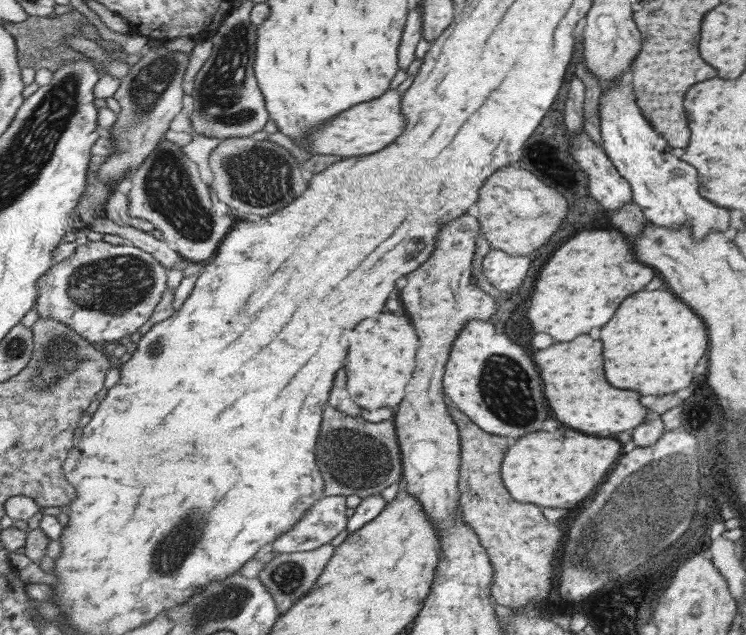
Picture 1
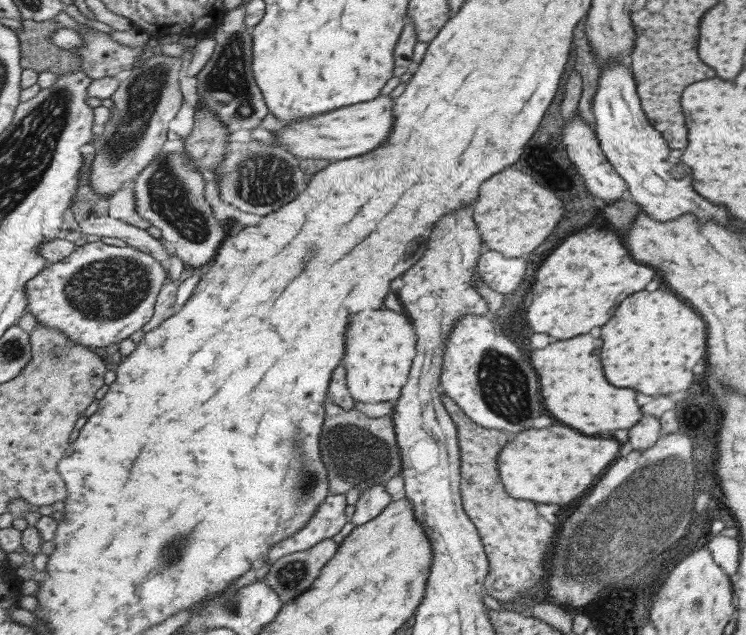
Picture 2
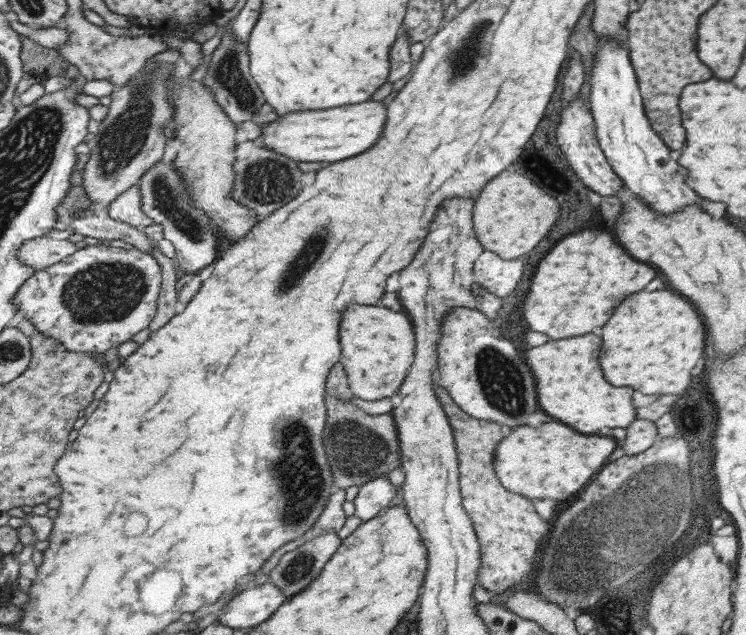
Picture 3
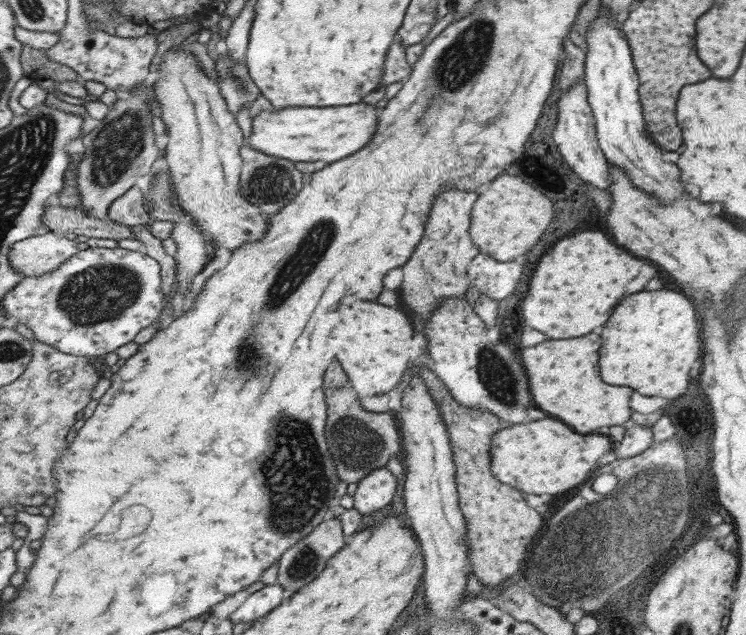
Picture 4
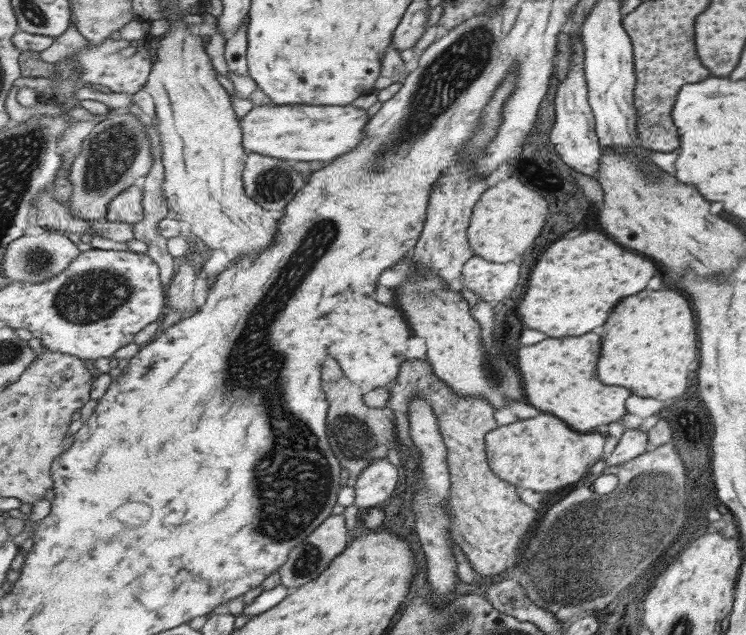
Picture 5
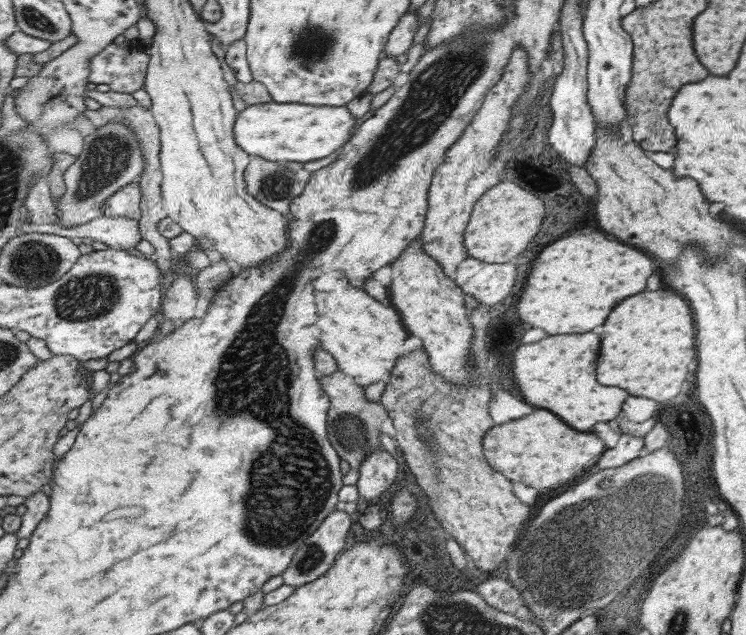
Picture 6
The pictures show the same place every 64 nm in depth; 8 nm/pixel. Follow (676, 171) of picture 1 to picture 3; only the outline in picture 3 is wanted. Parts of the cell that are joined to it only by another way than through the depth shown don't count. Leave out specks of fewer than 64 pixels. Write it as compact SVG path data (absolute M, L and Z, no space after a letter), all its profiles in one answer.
M597 40L597 52L593 66L589 70L589 110L595 120L595 136L601 152L607 158L607 164L613 168L615 176L623 180L623 186L629 194L635 194L651 210L661 216L675 214L685 206L699 204L695 192L683 184L687 170L677 166L669 158L659 134L649 126L649 120L643 110L643 98L635 72L631 70L627 50L621 42Z

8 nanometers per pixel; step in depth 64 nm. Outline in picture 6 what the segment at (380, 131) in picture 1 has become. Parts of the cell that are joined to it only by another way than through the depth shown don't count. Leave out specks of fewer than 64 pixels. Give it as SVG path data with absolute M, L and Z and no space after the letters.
M255 104L239 112L239 120L235 126L237 142L243 150L247 150L251 156L259 156L271 162L311 162L319 158L327 158L335 150L341 152L351 142L351 130L355 126L355 118L345 106L305 106L305 104Z

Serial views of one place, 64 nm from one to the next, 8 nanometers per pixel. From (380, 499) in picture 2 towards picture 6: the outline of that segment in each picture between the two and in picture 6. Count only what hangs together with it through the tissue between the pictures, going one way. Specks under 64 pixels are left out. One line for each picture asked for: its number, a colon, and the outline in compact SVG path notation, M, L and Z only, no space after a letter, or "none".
3: M379 476L379 478L373 478L371 482L365 482L353 500L355 516L359 516L363 522L379 516L391 506L391 502L395 500L395 494L397 490L391 486L387 476Z
4: M379 468L379 470L371 470L371 474L367 474L361 482L357 482L355 488L355 512L359 512L359 516L367 518L371 514L383 514L389 508L389 502L395 494L395 482L397 478L387 470L387 468Z
5: M377 458L371 466L367 466L355 482L355 506L359 510L383 506L383 502L395 490L399 472L389 464L387 458Z
6: M375 450L375 454L367 454L367 460L357 470L357 498L369 504L371 500L389 492L397 476L397 462L385 450Z

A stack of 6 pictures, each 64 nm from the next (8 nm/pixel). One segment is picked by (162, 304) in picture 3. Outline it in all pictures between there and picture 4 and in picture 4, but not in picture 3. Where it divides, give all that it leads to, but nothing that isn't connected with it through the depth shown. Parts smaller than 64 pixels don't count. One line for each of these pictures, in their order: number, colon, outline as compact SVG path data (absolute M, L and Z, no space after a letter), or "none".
4: M155 218L145 224L145 226L137 226L131 228L133 234L137 236L137 240L141 240L145 244L145 252L149 256L153 256L155 260L161 262L163 266L163 292L167 294L167 304L165 304L165 312L161 314L161 318L155 322L157 324L157 332L169 328L175 318L173 318L173 306L171 306L171 298L175 296L175 288L177 288L177 272L179 272L179 262L175 256L171 256L165 248L165 240L159 240L151 234L151 224L155 222Z

